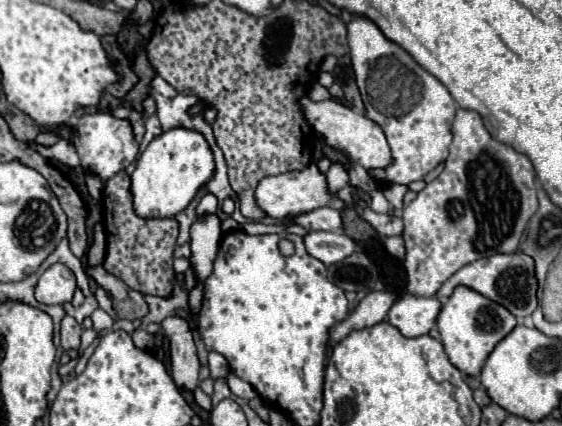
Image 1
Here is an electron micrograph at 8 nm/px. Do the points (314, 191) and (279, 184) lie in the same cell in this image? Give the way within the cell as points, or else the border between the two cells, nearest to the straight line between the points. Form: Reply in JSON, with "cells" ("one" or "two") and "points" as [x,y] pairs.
{"cells":"one","points":[[308,193]]}

